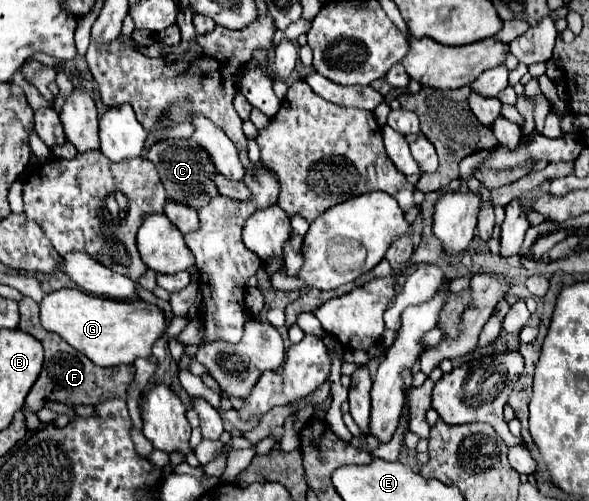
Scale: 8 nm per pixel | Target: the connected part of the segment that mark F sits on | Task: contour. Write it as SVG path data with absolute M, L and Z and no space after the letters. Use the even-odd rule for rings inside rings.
M24 298L20 302L20 326L18 328L32 334L34 338L38 338L44 344L44 368L42 368L36 384L32 386L32 390L24 402L24 410L36 414L38 410L44 408L46 400L62 402L66 406L78 406L78 404L98 406L110 398L126 400L126 392L128 392L130 382L134 380L136 368L132 364L128 364L128 366L120 364L114 368L100 368L92 360L88 360L86 356L76 356L76 350L72 350L58 334L42 328L40 318L38 318L38 310L40 310L38 304L30 298ZM116 392L118 392L118 396L116 396Z

